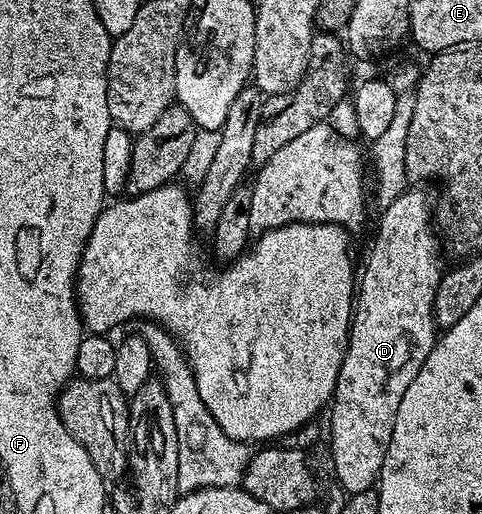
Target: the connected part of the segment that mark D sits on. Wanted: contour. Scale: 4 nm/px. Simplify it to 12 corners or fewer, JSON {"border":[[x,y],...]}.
{"border":[[423,189],[382,210],[332,394],[332,470],[377,485],[436,346]]}

